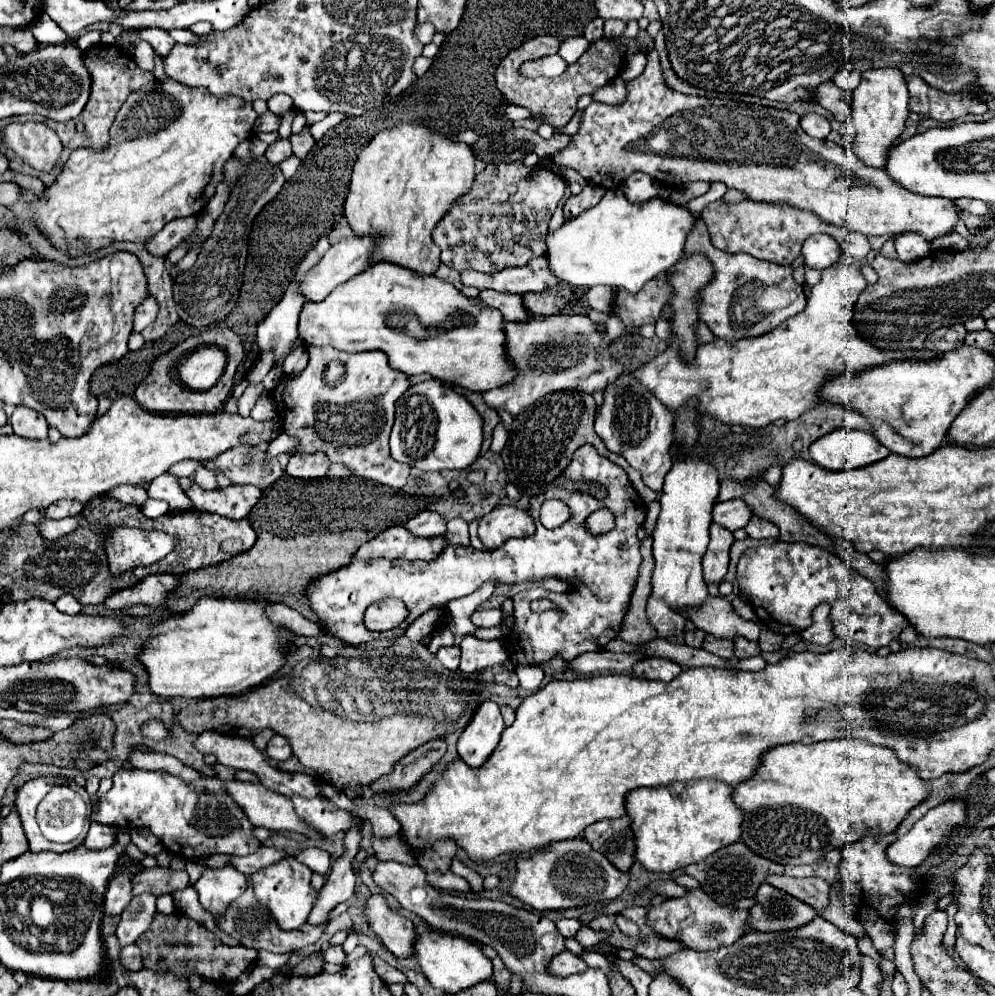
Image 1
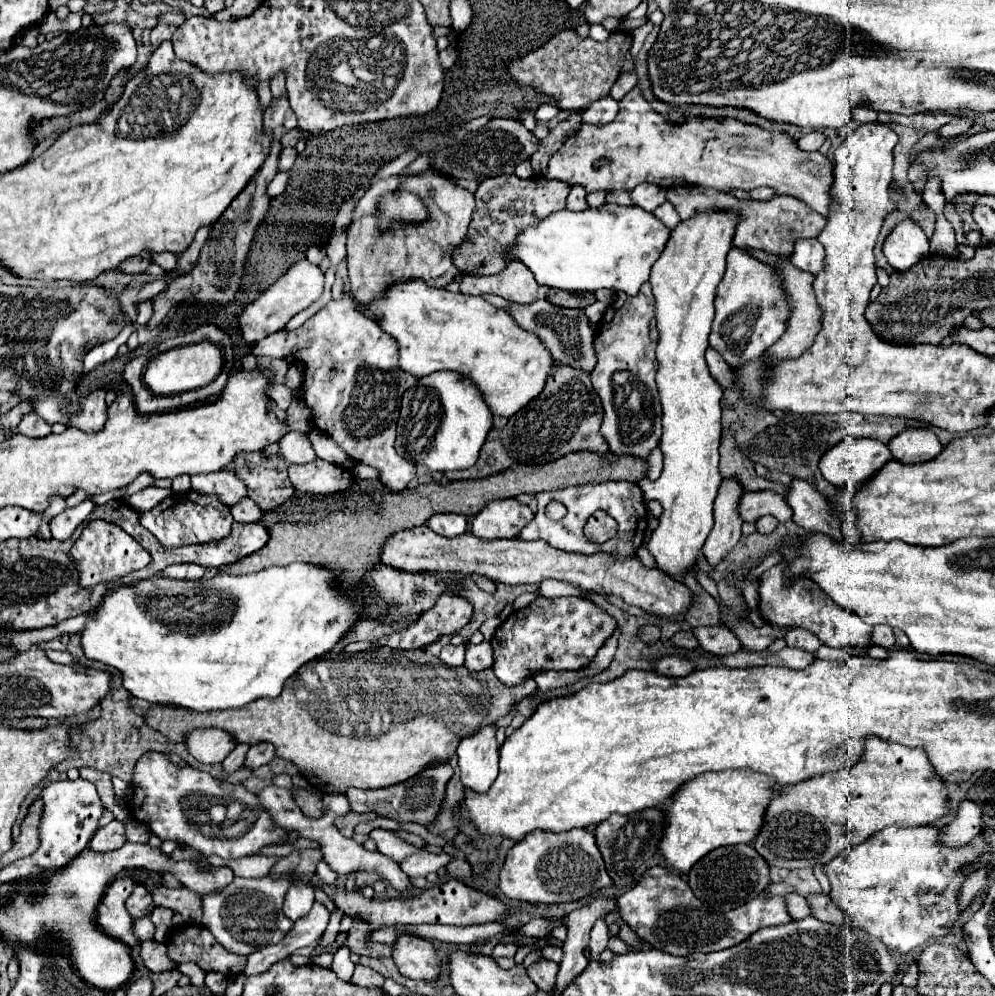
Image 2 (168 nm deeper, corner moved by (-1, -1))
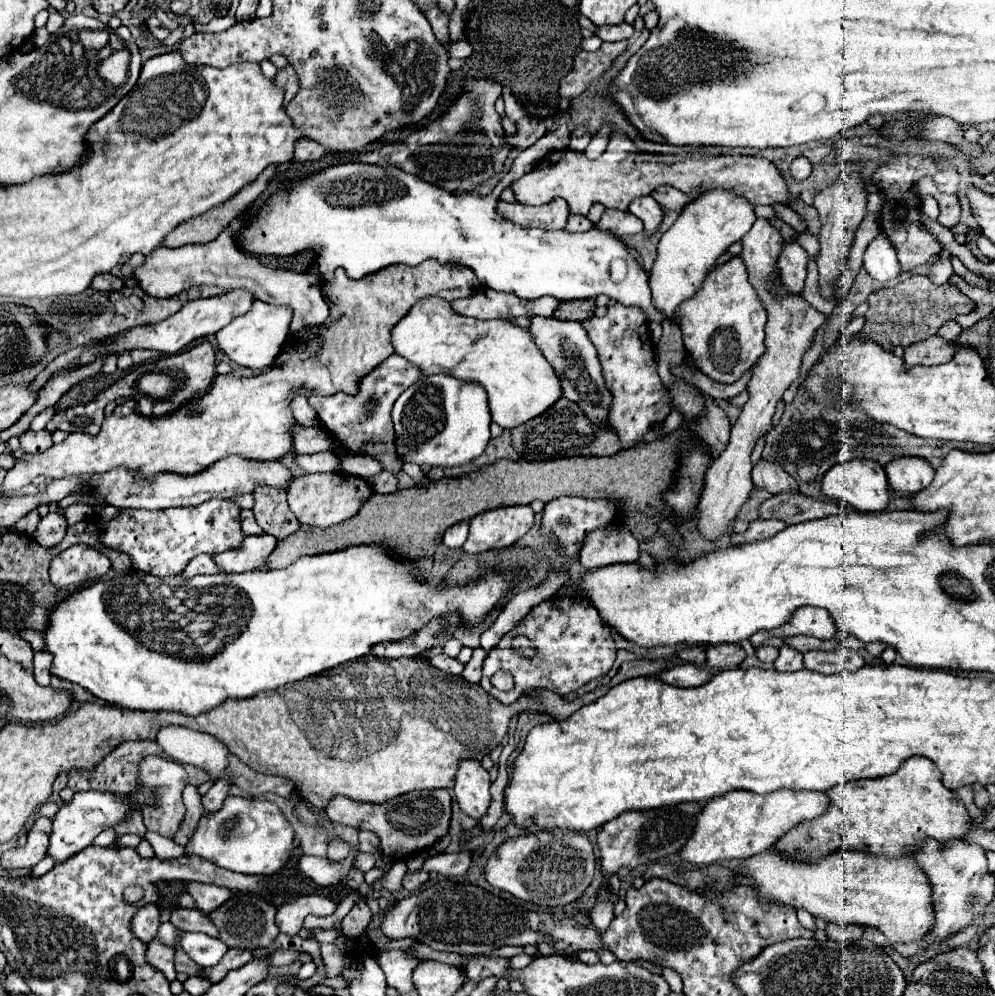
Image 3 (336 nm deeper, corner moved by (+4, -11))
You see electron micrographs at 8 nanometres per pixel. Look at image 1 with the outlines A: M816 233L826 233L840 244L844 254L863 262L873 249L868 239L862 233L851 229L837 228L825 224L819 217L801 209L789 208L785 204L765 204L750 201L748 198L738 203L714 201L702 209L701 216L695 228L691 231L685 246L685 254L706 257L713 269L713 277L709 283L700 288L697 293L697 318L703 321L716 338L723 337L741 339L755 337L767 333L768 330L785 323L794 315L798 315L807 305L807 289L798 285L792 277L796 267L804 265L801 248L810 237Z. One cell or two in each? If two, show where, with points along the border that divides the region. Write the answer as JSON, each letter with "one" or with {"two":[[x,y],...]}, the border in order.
{"A":{"two":[[700,218],[711,242],[727,252],[745,252],[779,264],[789,264],[799,252]]}}

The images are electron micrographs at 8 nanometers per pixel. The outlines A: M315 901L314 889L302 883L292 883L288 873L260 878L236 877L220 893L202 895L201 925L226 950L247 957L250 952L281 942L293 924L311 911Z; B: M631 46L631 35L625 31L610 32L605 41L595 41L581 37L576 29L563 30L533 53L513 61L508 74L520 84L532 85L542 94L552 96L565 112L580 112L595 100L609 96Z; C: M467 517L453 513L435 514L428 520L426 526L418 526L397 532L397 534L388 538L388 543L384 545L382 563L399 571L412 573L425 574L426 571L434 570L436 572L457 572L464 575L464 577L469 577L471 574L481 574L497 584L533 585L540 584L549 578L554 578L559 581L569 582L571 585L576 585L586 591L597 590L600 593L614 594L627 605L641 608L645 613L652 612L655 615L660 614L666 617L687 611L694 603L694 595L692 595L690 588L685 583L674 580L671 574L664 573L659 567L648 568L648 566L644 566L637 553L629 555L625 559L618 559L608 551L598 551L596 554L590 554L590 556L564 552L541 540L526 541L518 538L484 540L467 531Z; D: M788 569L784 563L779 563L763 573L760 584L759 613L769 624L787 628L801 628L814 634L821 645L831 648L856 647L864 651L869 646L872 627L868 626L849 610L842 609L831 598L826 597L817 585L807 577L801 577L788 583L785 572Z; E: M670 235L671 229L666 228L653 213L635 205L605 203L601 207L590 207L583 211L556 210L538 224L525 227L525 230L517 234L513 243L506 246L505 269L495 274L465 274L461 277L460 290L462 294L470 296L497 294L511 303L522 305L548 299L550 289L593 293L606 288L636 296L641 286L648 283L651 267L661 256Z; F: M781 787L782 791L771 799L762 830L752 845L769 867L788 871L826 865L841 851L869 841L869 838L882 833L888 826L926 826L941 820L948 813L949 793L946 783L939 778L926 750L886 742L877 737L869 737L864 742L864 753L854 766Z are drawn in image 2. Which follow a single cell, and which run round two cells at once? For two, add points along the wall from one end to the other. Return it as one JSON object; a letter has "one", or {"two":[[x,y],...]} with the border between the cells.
{"A":{"two":[[291,882],[283,895],[282,911],[293,923]]},"B":"one","C":{"two":[[426,526],[436,533],[447,537],[467,532]]},"D":"one","E":{"two":[[507,264],[513,260],[520,261],[539,283],[550,288]]},"F":"one"}

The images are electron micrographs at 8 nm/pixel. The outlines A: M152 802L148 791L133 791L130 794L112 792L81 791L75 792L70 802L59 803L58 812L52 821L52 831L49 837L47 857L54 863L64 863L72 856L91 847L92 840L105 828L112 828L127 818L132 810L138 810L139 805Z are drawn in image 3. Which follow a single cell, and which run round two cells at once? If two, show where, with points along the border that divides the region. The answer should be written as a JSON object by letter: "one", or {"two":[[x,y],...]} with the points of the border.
{"A":"one"}

